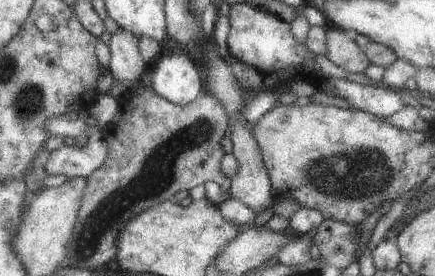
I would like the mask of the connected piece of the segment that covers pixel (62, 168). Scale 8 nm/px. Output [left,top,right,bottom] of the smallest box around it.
[43,130,106,178]

